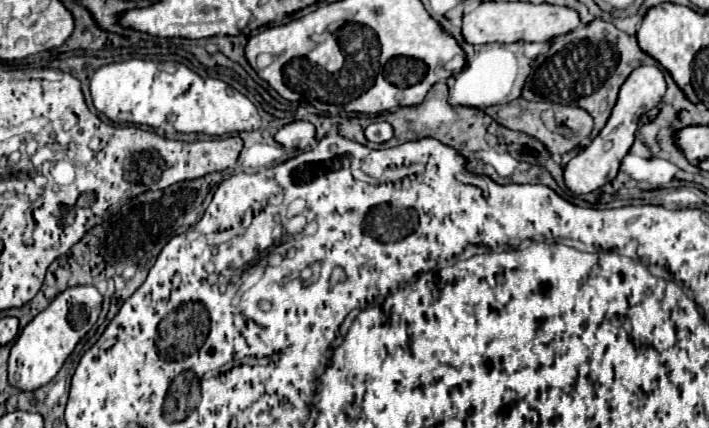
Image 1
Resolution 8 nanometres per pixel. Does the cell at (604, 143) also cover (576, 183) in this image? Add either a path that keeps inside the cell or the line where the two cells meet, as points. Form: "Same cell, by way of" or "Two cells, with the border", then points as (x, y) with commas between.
Same cell, by way of (581, 160)

